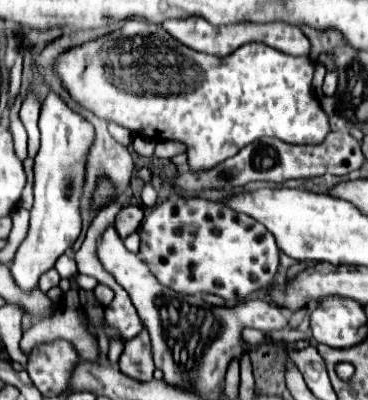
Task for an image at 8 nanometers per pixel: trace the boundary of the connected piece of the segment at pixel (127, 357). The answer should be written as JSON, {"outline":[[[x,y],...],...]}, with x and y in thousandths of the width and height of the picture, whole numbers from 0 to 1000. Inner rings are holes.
{"outline":[[[389,825],[361,850],[340,855],[340,875],[323,895],[323,925],[378,955],[405,955],[416,945],[416,885],[410,885],[410,855],[399,840],[399,825]]]}

